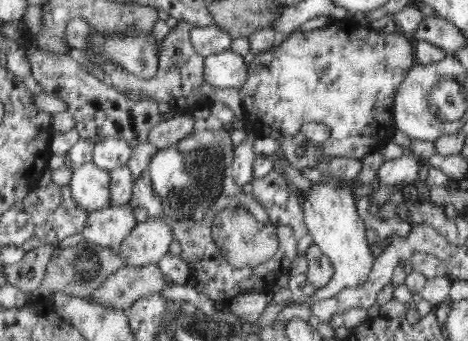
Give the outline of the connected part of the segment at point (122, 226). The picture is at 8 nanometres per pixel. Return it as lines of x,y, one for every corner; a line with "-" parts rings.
127,204
89,211
83,230
84,240
106,248
118,248
136,224
134,211

